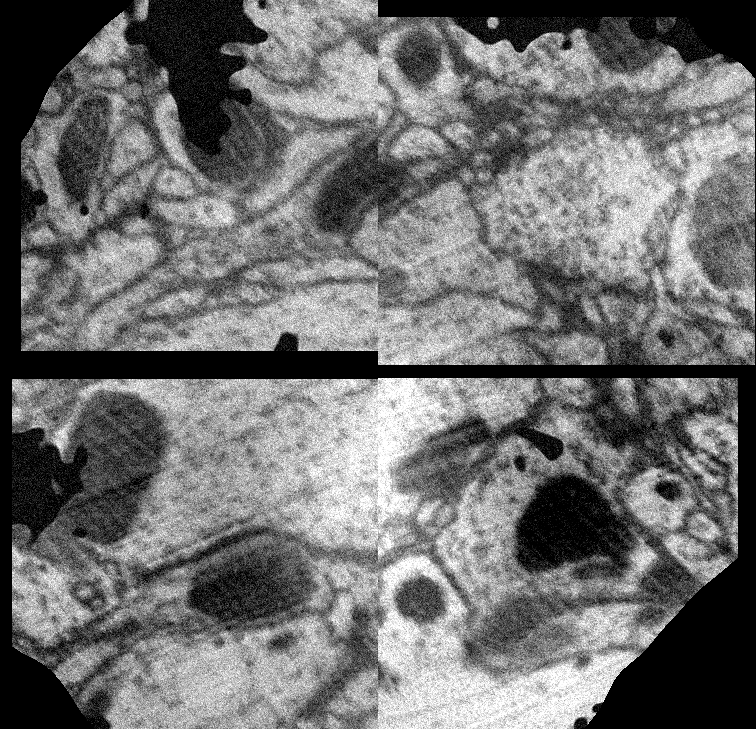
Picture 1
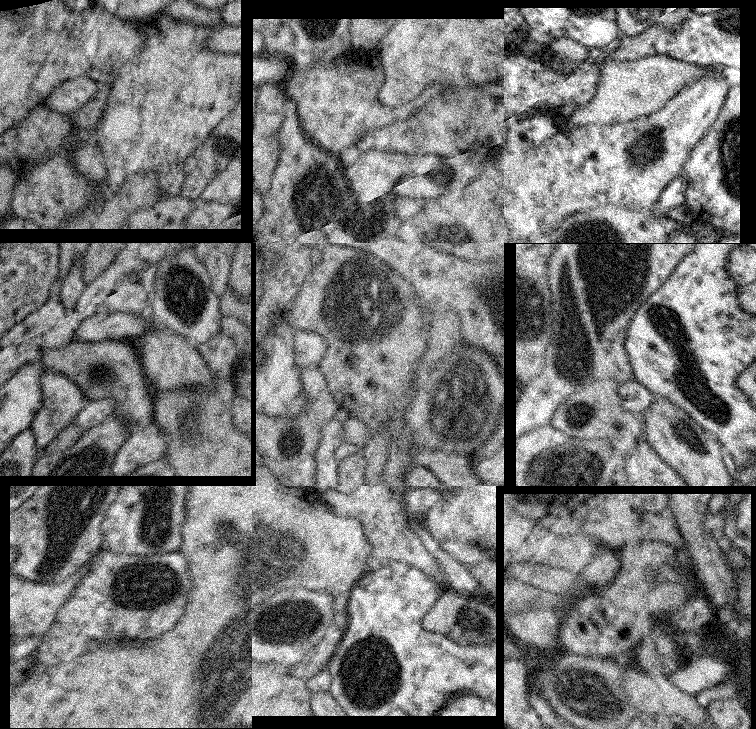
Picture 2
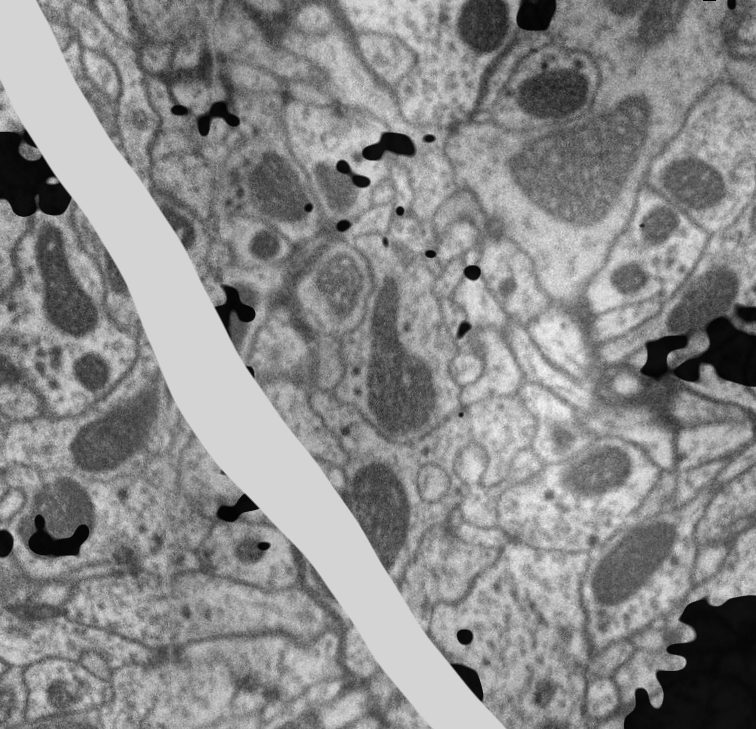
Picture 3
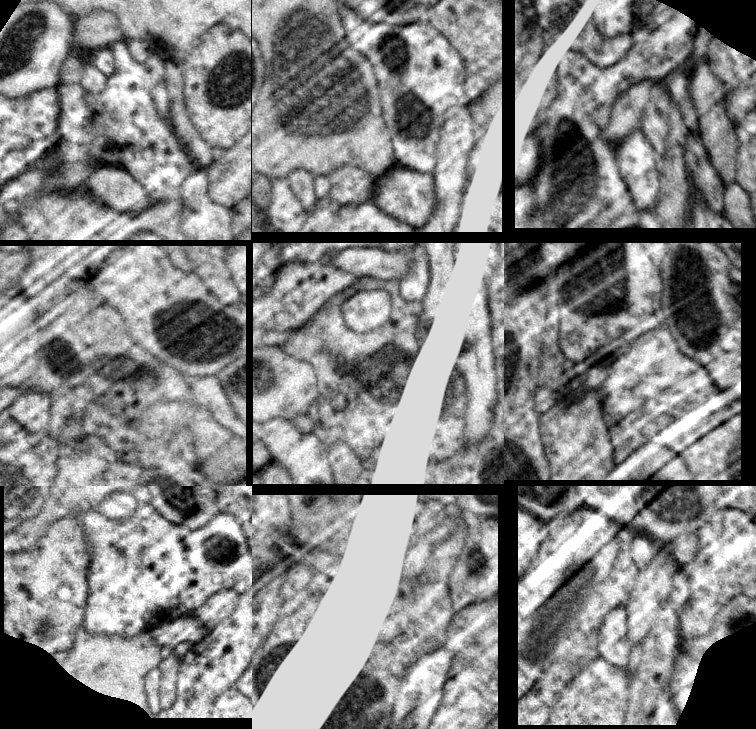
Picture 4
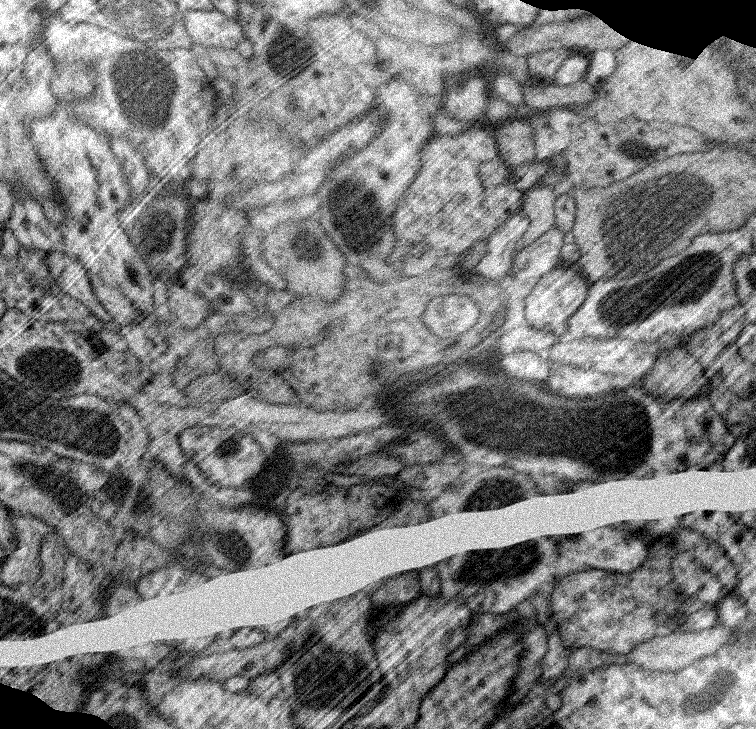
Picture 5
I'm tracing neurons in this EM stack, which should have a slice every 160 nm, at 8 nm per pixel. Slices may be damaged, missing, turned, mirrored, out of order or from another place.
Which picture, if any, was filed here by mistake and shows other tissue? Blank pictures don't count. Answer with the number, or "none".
1

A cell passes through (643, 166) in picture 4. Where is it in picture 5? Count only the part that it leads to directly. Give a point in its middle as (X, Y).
(605, 548)

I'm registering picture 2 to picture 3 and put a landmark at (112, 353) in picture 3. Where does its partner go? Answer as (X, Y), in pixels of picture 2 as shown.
(645, 338)

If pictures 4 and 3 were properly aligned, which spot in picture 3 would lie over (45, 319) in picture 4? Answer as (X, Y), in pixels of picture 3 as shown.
(261, 64)

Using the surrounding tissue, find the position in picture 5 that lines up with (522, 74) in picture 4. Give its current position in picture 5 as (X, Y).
(698, 408)

